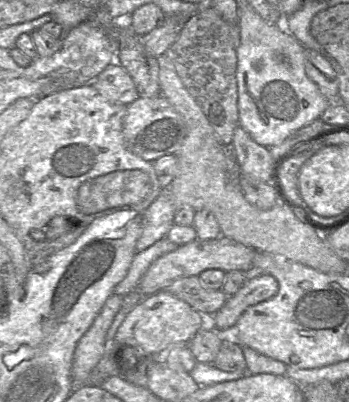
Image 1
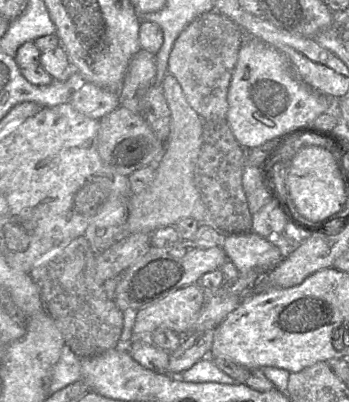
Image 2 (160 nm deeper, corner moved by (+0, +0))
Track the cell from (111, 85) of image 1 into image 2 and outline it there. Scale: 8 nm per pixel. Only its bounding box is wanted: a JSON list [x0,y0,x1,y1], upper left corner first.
[69,82,120,120]

